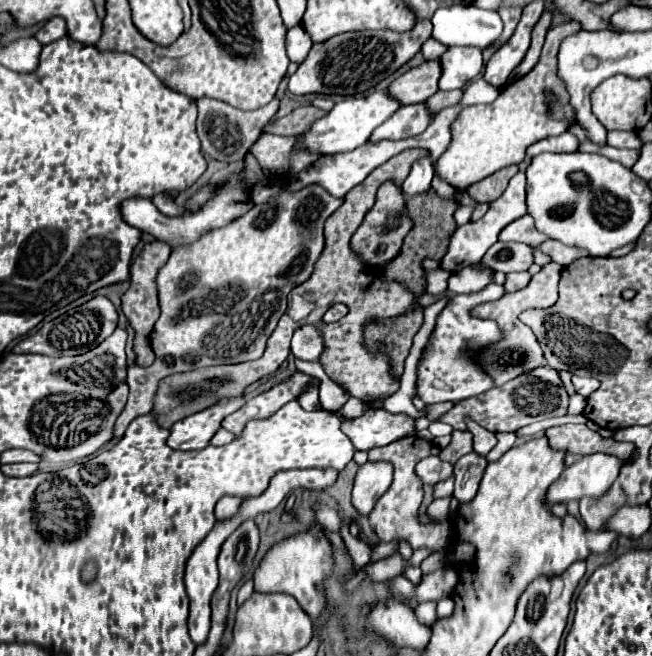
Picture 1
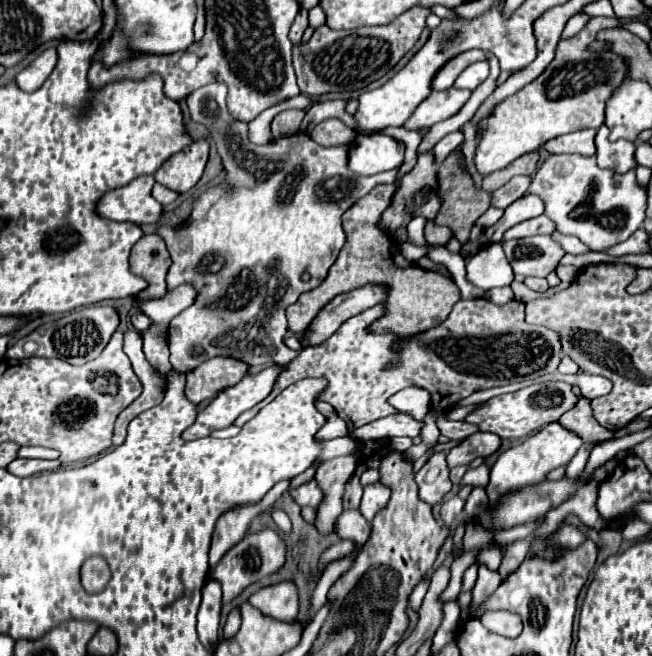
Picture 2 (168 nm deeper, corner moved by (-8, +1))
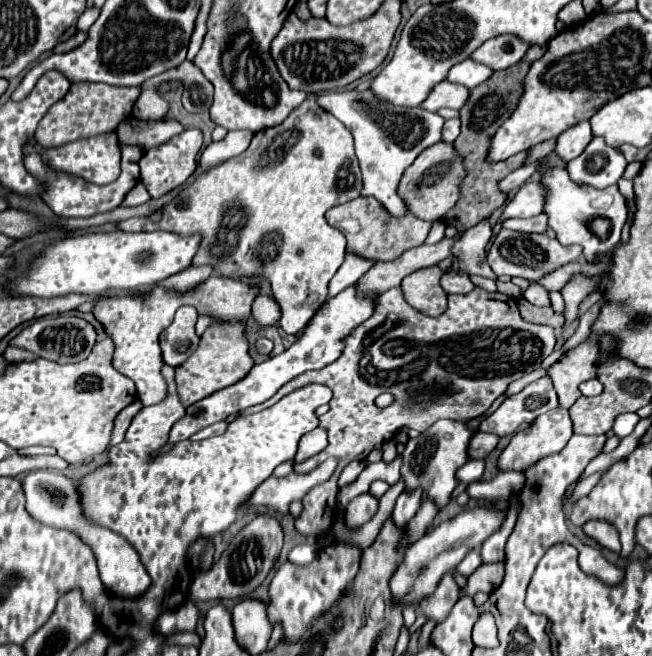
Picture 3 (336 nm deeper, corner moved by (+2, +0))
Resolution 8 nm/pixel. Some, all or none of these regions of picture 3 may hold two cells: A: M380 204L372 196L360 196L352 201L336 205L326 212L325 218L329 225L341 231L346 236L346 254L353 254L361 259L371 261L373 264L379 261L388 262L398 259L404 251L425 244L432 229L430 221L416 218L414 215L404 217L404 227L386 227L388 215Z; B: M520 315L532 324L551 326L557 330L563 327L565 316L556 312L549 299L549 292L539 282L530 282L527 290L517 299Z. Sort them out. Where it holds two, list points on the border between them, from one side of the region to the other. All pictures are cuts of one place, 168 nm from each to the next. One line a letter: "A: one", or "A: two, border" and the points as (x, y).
A: one
B: two, border (521, 297), (539, 306), (550, 304)

